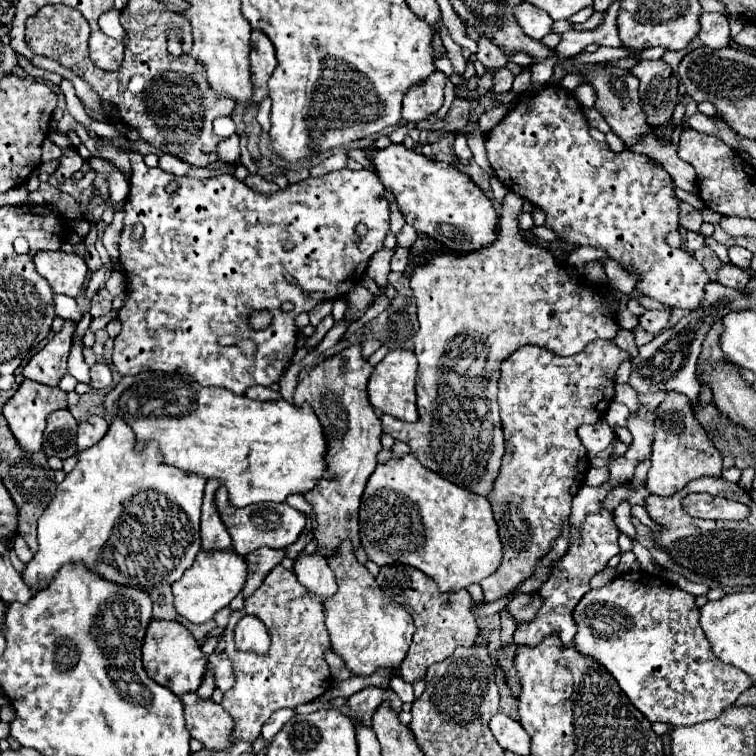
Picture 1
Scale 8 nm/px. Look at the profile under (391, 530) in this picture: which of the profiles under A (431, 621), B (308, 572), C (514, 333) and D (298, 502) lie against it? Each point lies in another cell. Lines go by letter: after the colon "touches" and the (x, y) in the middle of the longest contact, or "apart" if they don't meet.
A: touches (425, 574)
B: apart
C: touches (446, 478)
D: apart

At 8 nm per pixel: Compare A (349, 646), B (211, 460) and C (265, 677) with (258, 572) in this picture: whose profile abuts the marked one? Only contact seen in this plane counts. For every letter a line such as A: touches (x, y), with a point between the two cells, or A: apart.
A: apart
B: apart
C: touches (263, 580)

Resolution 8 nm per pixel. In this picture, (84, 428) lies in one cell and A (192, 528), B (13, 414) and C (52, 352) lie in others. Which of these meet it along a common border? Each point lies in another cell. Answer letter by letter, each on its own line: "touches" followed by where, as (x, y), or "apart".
A: touches (96, 442)
B: apart
C: apart

